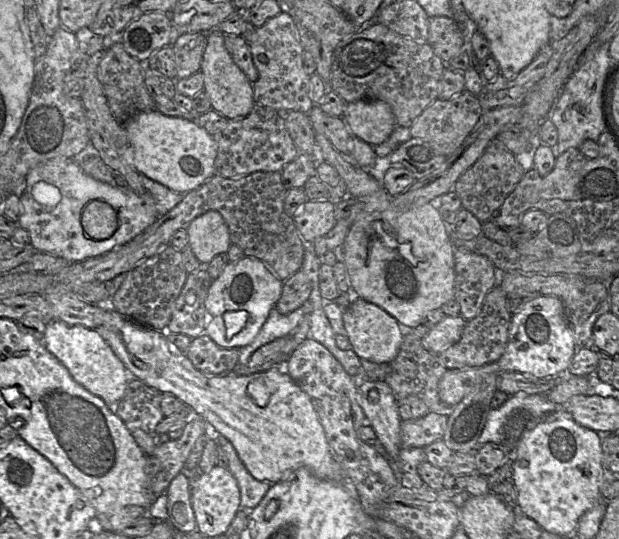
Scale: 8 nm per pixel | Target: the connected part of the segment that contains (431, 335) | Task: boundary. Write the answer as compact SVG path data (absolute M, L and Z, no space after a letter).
M445 316L423 338L423 346L435 355L458 342L463 334L467 321L461 316Z

